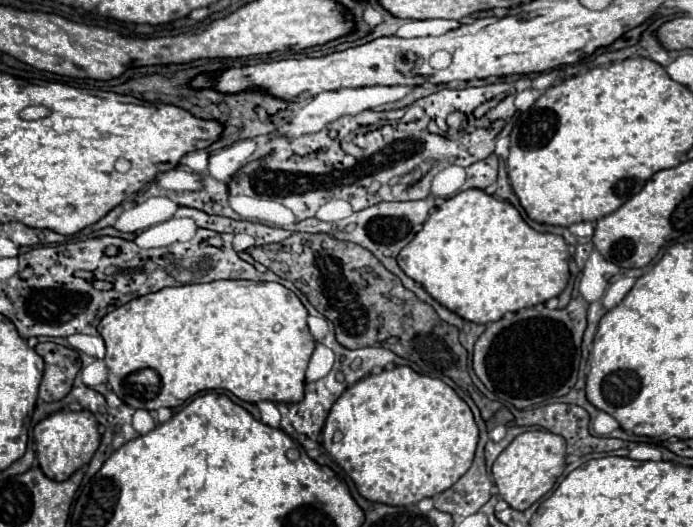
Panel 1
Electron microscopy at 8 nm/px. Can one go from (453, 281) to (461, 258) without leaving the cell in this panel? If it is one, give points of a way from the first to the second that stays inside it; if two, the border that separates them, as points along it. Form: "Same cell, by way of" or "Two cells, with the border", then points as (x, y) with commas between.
Same cell, by way of (447, 279), (454, 262)

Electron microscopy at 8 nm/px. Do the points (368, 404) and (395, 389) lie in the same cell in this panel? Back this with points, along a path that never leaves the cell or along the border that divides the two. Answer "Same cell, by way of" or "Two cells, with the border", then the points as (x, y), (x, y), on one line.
Same cell, by way of (391, 391)

